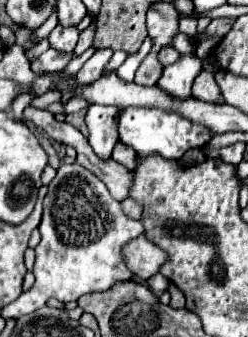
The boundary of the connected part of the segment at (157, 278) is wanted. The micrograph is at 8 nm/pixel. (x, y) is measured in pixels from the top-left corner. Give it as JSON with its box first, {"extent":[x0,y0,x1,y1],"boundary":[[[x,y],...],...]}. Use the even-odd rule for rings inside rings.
{"extent":[147,273,169,292],"boundary":[[[157,273],[147,281],[147,285],[154,292],[164,292],[169,287],[169,281],[161,273]]]}

